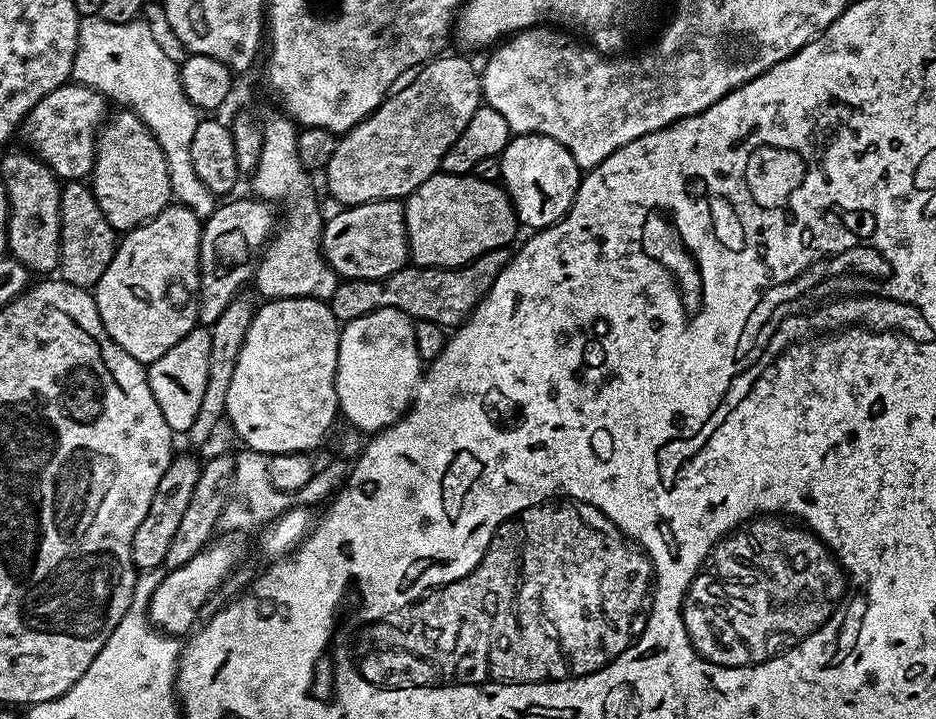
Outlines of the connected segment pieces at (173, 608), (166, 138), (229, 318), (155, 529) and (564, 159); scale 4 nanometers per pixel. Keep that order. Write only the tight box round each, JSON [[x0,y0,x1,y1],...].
[[146,534,244,638],[71,15,218,218],[186,294,257,444],[132,455,202,570],[499,132,582,230]]

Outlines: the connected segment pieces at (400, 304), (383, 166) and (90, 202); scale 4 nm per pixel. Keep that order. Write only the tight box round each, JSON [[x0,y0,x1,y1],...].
[[330,247,508,330],[326,54,482,206],[59,180,118,290]]

